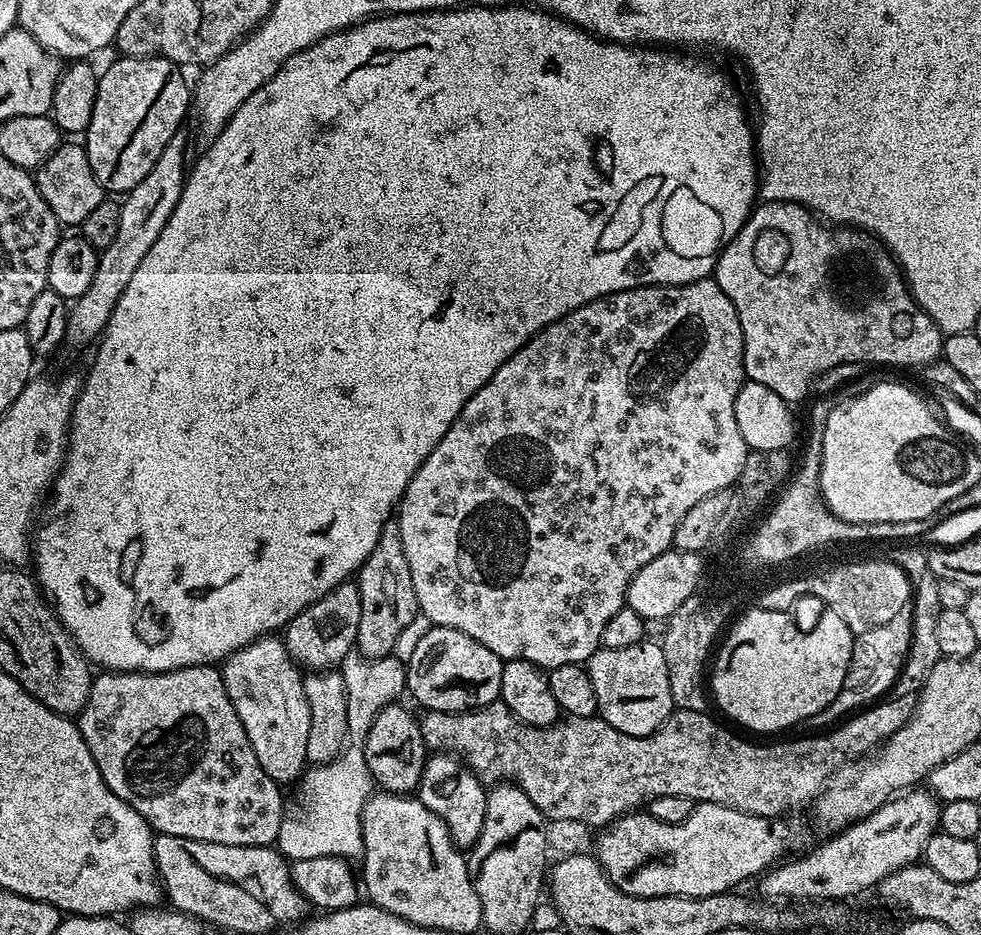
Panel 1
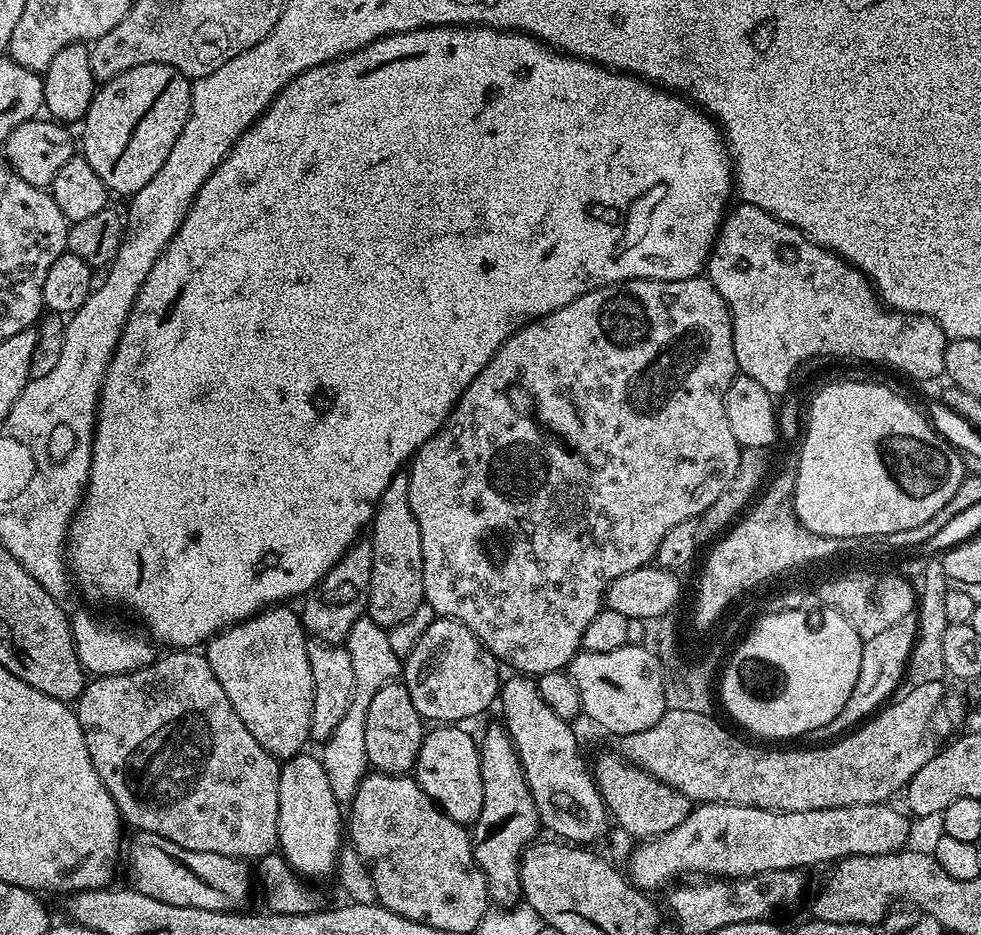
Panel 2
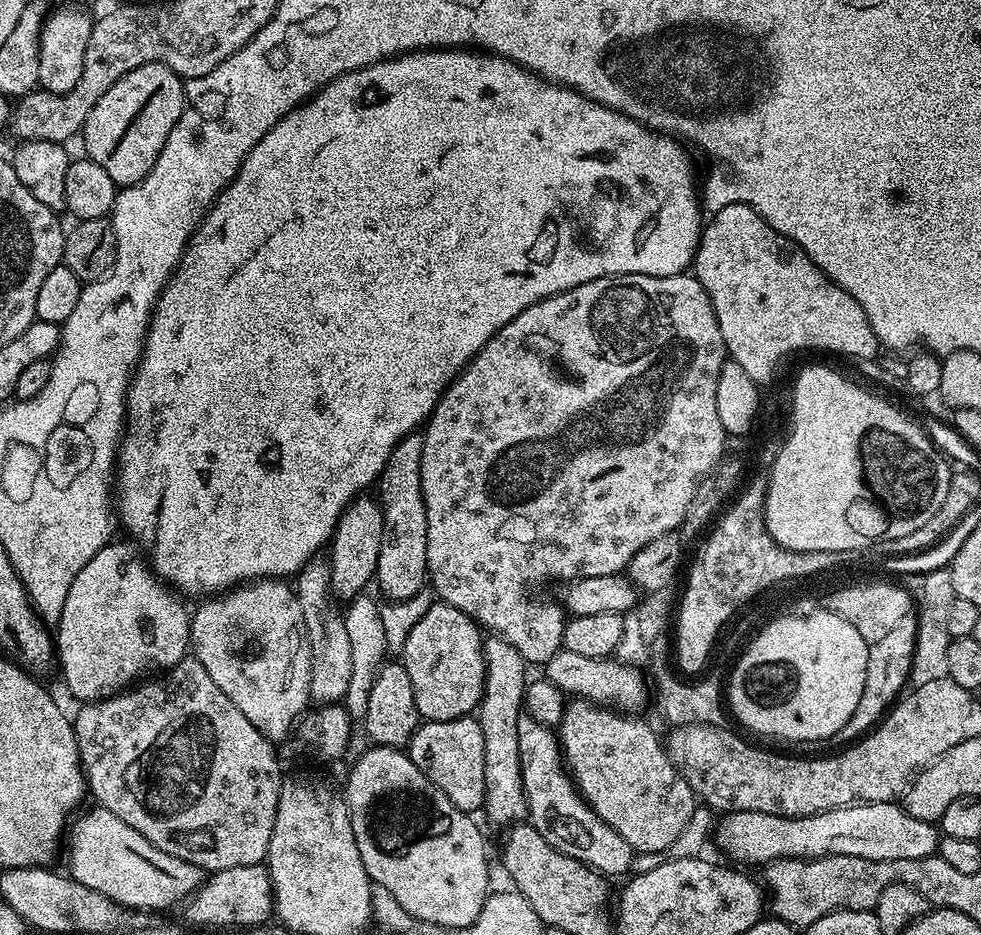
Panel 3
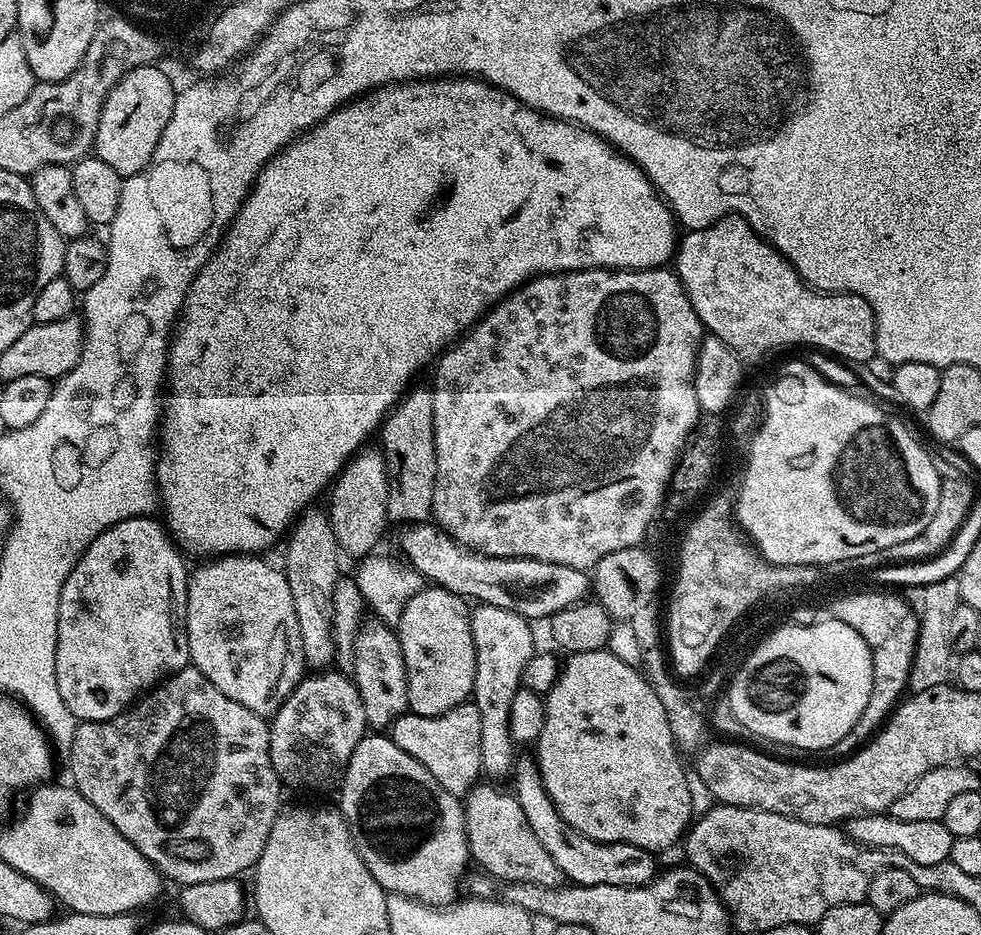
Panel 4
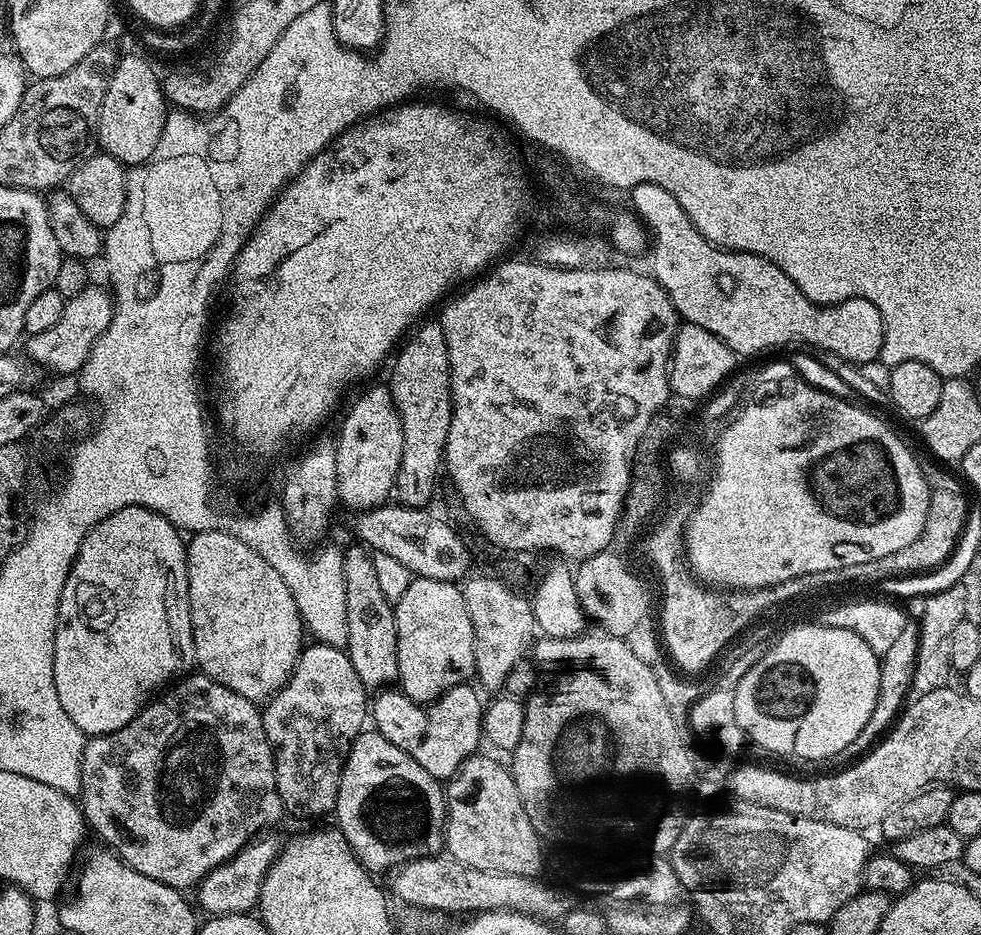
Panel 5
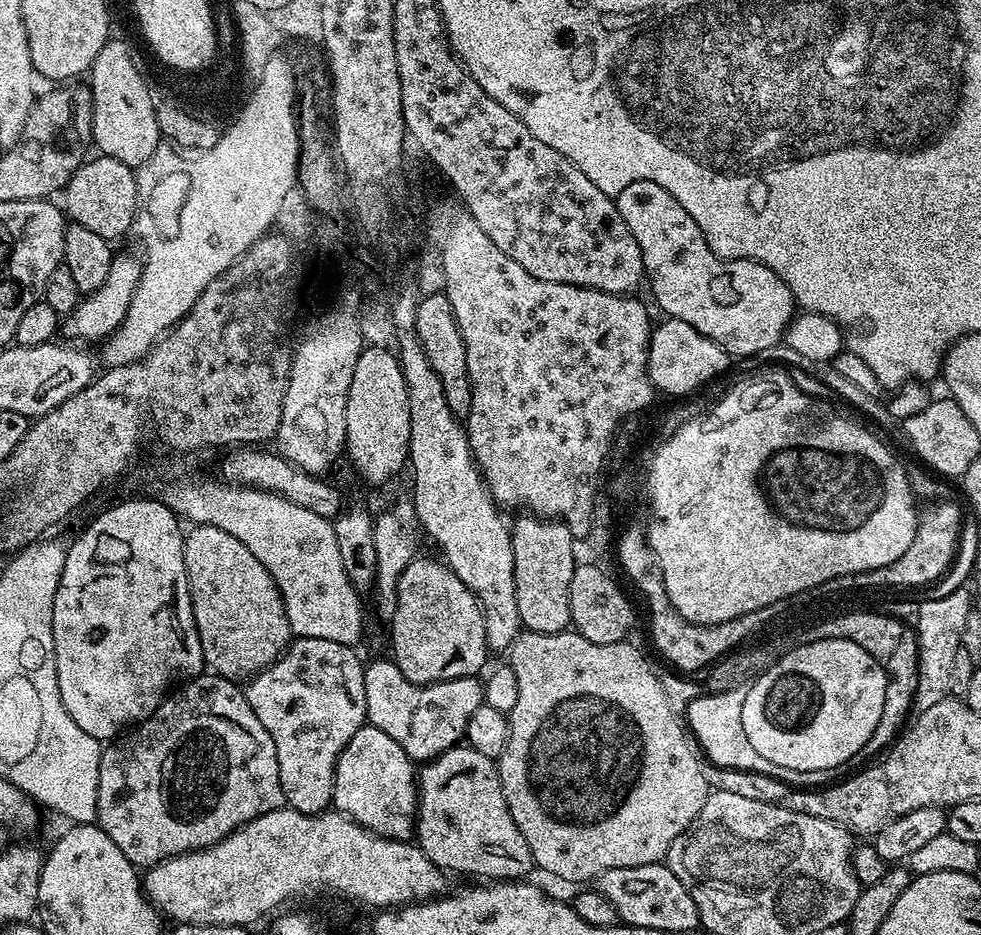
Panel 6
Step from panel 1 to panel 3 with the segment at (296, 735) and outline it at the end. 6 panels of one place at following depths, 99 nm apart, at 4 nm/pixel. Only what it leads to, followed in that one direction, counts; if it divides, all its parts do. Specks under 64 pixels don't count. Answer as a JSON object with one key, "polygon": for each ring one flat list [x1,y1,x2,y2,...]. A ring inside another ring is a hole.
{"polygon":[[283,579,258,580,205,599,190,616,190,648,218,690,273,742,288,739,310,704,310,642,302,606]]}

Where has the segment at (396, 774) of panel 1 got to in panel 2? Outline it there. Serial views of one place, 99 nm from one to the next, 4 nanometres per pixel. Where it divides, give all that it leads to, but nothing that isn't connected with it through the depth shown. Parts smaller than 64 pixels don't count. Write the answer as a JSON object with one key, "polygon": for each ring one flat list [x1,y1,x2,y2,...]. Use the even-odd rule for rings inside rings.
{"polygon":[[402,682,382,686,370,701,370,710,366,710,366,758,369,765,375,771,391,776,411,773,426,735,425,724,424,717,414,710,414,702,410,702,410,690,406,690]]}

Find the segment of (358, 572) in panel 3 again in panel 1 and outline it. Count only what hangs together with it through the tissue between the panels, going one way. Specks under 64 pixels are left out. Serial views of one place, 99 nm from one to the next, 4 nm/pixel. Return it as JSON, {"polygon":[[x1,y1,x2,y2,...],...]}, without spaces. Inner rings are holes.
{"polygon":[[345,582,334,586,330,594,318,598,302,614,298,614,283,629,282,639,290,658,301,669,309,673,339,669,340,663,356,648,358,622,362,619,362,594,356,582]]}

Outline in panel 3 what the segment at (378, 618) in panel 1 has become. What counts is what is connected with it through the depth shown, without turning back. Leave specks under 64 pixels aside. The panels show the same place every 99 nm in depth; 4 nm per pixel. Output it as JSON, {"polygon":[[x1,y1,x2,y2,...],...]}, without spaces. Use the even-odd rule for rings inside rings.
{"polygon":[[419,431,411,432,394,450,390,450,390,458,386,458,386,466,378,481,380,496,378,503,384,521,382,522,382,550,378,550,378,566,375,583,380,584,381,592,389,601,414,598,418,590,426,587,428,580,428,563,426,562,426,506,422,498,422,446,424,437]]}

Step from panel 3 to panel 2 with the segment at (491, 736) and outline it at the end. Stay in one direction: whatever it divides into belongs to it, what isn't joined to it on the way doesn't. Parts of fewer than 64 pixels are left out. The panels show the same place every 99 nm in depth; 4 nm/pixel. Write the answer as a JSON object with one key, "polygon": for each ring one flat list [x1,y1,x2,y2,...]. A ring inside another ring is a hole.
{"polygon":[[496,722,484,732,484,737,479,737,480,769,482,770,482,814,476,819,471,829,472,853,476,864,488,883,488,895,491,903,496,906,512,906,521,899,520,891,520,860,528,845,537,839,536,831,541,831,540,815,534,806,534,798,530,786,524,777,524,767,516,747,508,737,508,729,503,723]]}

